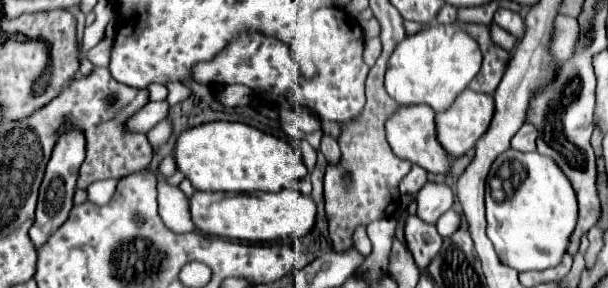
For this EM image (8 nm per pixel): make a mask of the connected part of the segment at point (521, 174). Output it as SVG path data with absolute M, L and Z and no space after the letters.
M502 152L490 166L486 178L486 236L492 240L498 258L522 270L546 270L560 264L576 226L578 202L570 180L538 152Z

